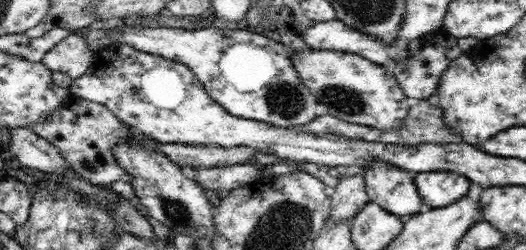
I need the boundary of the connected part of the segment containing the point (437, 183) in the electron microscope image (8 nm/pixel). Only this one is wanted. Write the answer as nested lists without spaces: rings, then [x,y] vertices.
[[[450,171],[418,173],[414,179],[422,202],[432,208],[451,205],[468,192],[470,179]]]

